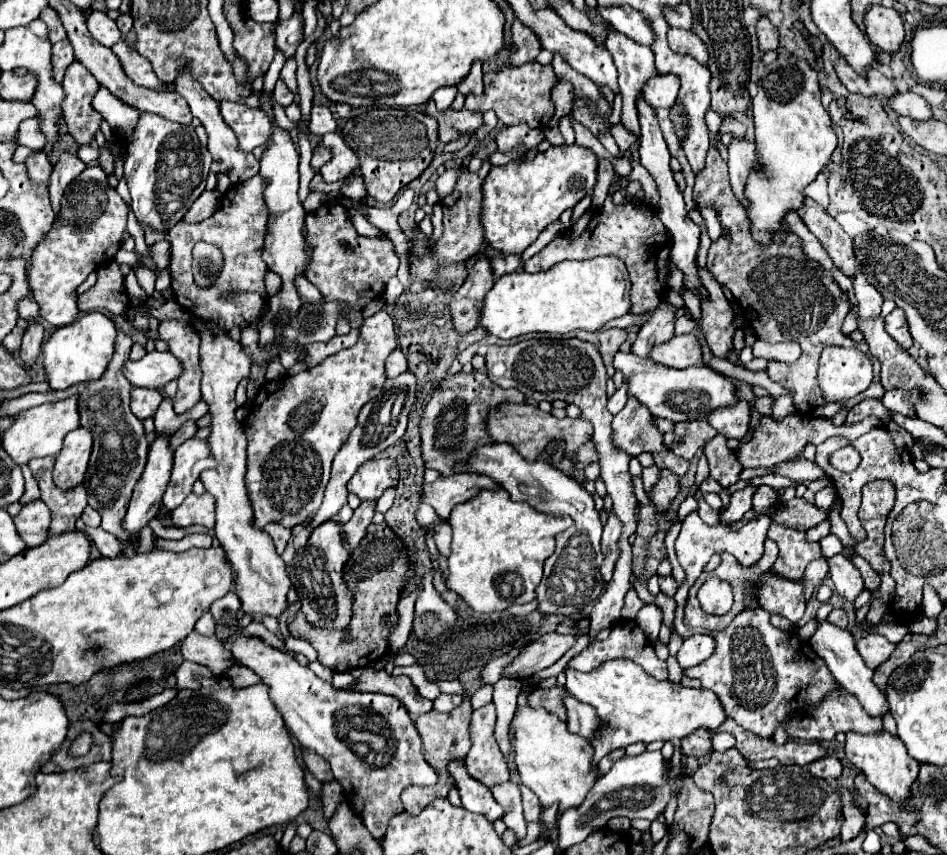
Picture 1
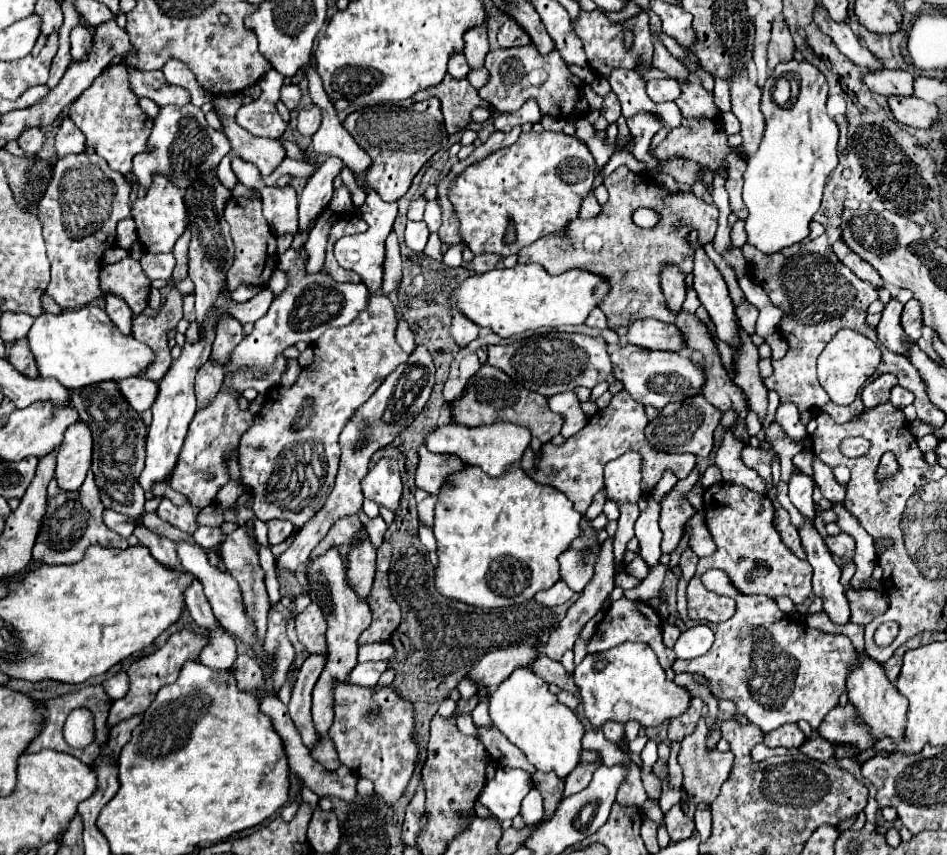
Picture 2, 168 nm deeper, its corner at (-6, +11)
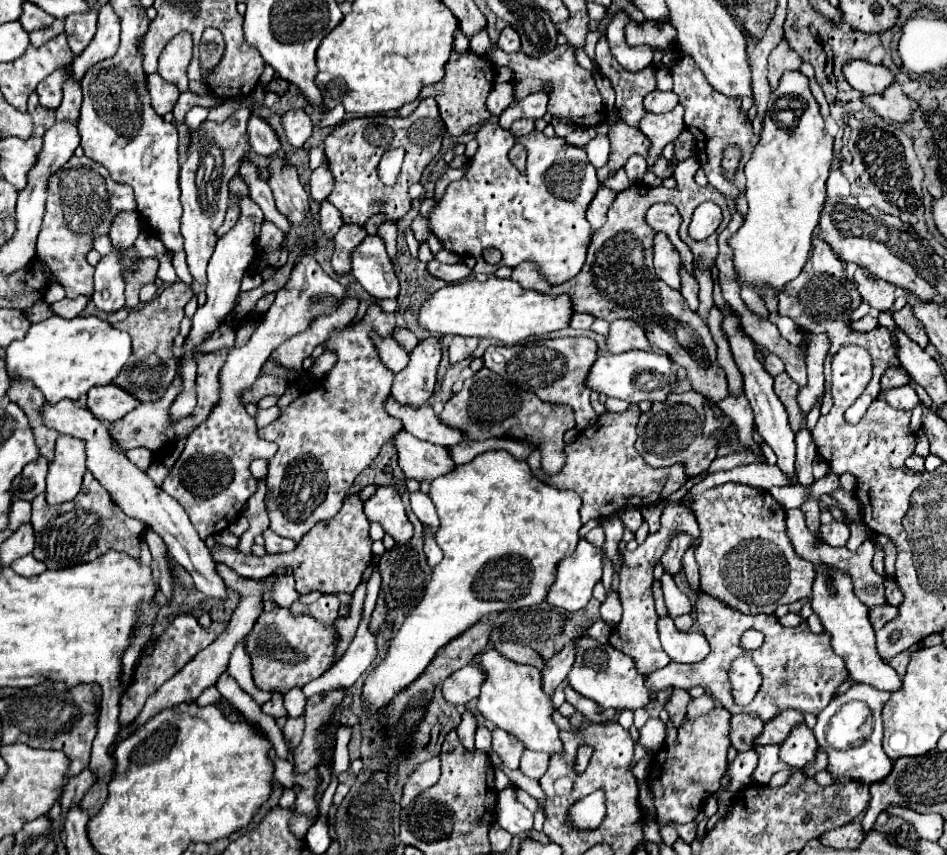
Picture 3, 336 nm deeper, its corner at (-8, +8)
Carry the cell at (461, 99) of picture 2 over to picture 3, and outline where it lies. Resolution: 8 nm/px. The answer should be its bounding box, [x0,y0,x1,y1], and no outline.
[398,52,496,136]

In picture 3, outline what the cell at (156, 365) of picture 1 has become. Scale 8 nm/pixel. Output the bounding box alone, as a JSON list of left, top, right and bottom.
[6,316,132,402]

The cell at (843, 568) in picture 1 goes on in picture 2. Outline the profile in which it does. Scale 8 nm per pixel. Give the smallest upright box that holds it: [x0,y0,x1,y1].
[826,533,854,559]

